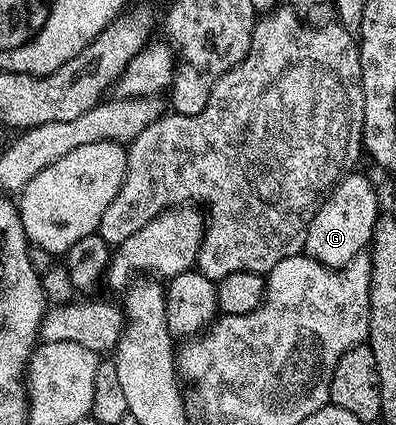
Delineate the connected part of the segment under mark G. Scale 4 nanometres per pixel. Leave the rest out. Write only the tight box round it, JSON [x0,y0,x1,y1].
[305,172,379,268]

